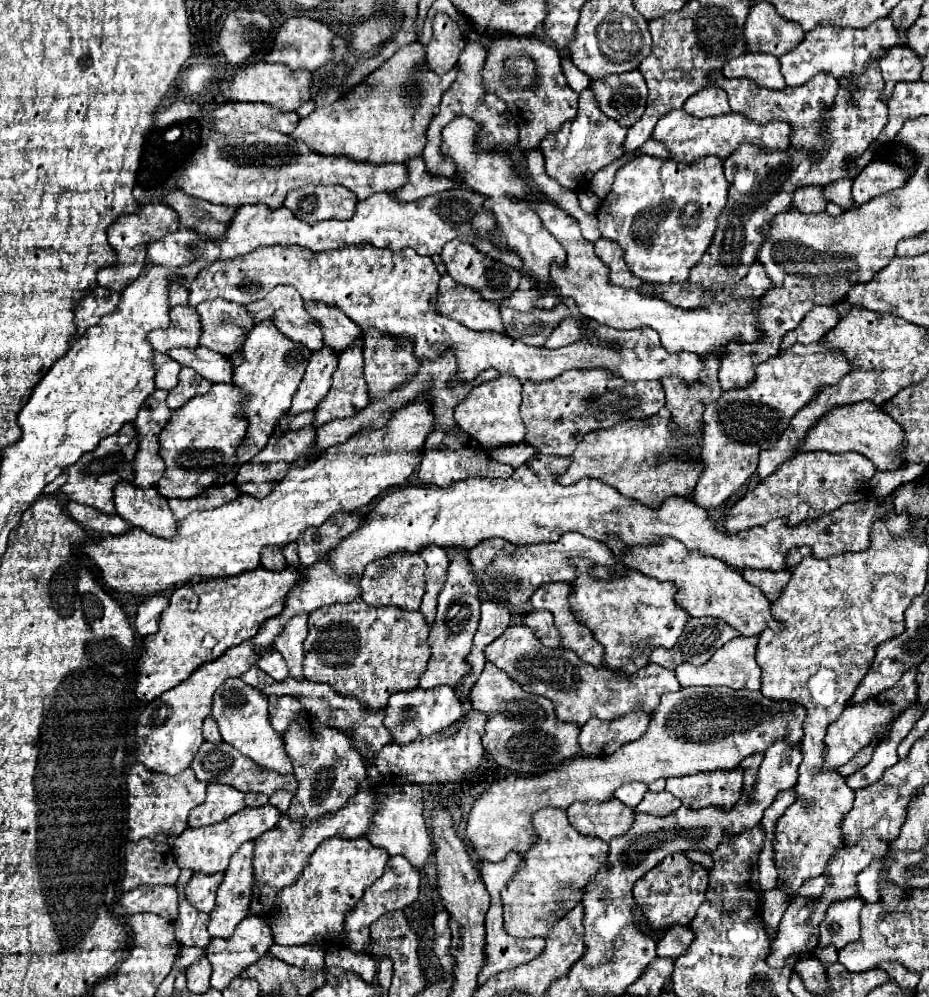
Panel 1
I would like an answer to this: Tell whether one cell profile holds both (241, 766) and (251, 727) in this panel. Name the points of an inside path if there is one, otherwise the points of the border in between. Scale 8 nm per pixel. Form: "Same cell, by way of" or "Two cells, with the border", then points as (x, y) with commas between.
Two cells, with the border (223, 740), (228, 745), (232, 745), (234, 749), (240, 751), (244, 757), (249, 757), (254, 763), (260, 765), (260, 767), (281, 773)

